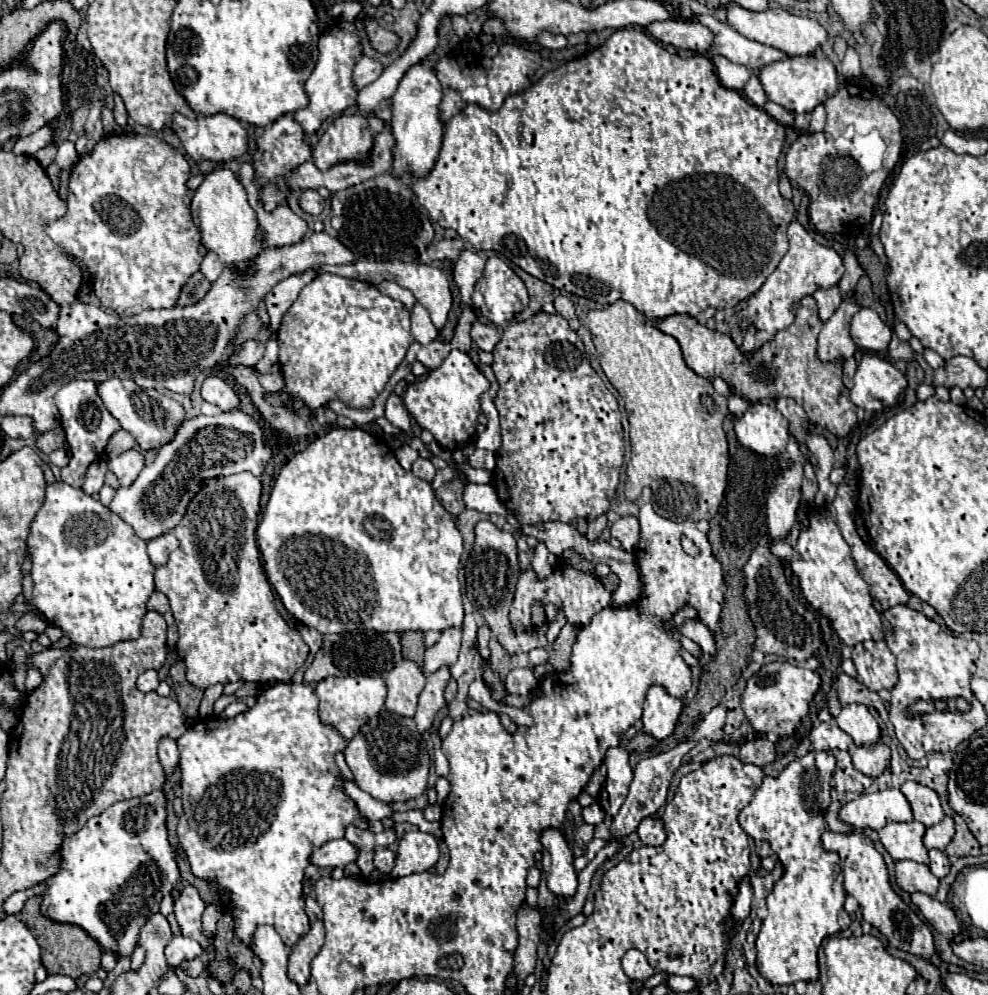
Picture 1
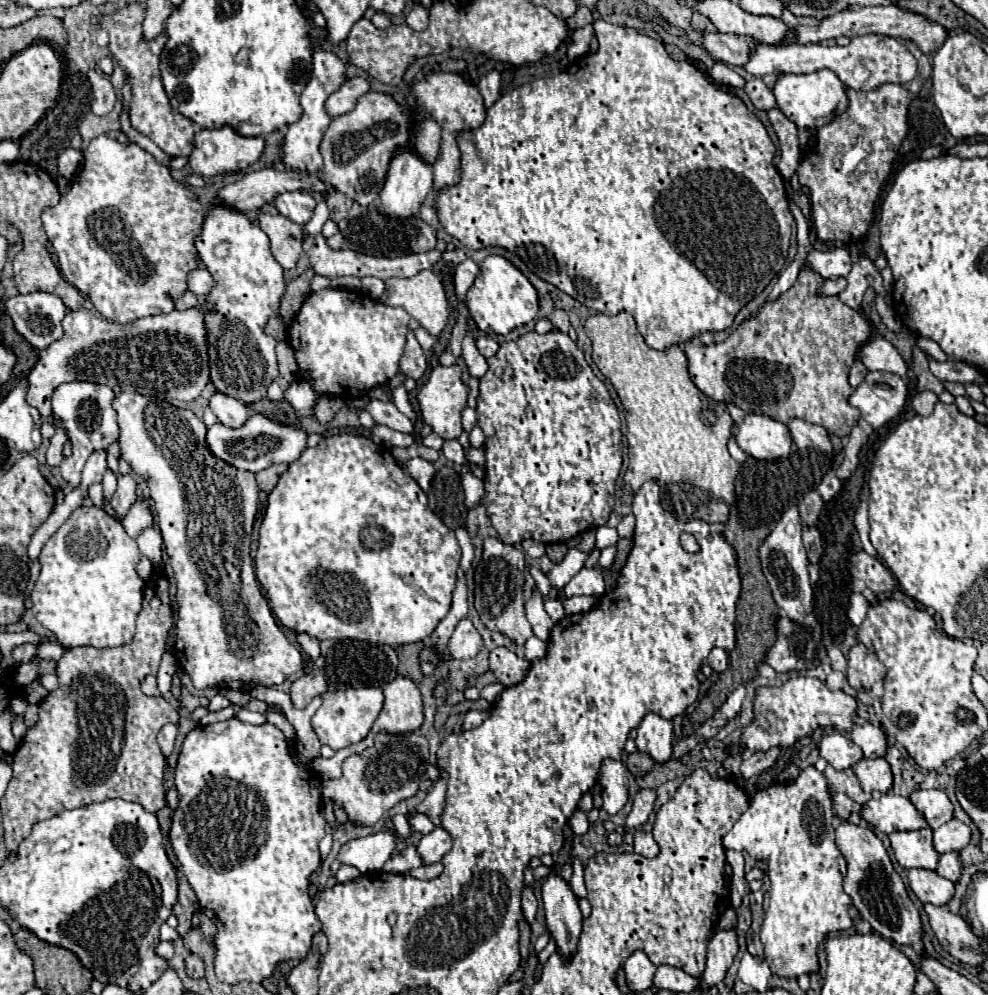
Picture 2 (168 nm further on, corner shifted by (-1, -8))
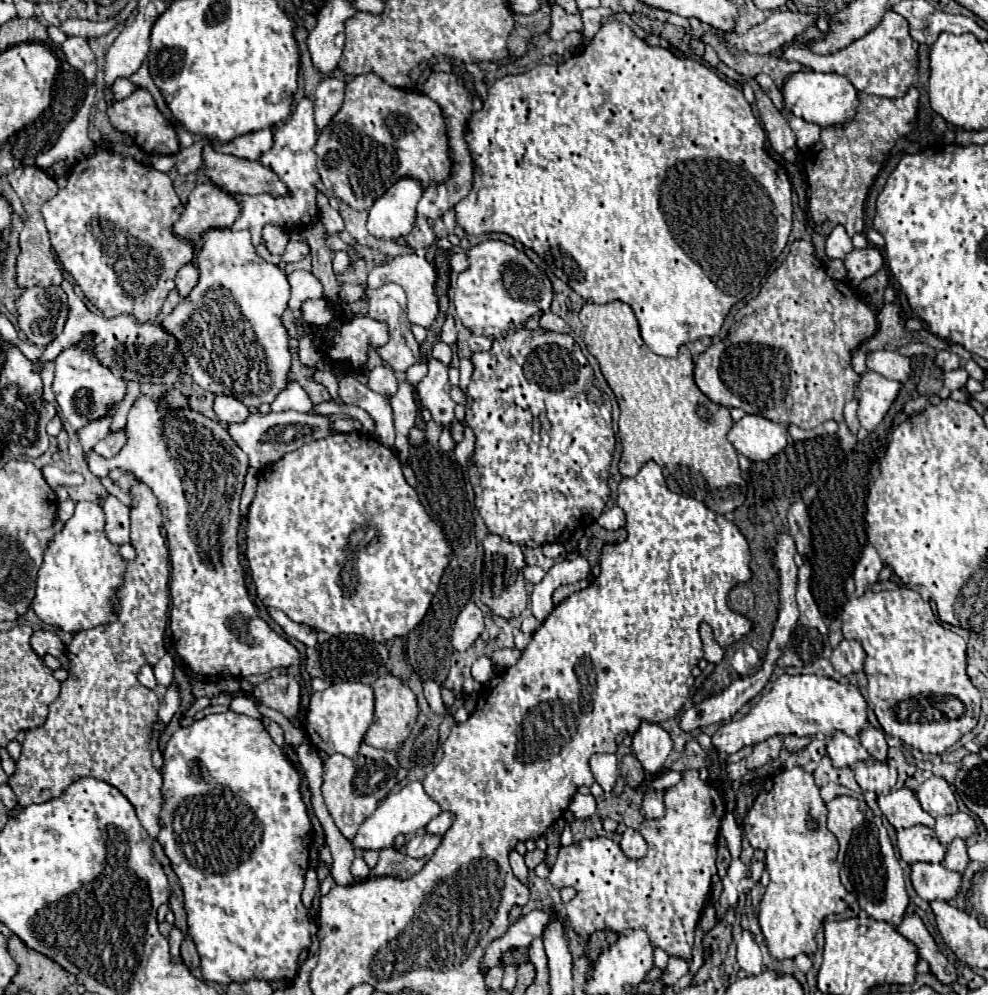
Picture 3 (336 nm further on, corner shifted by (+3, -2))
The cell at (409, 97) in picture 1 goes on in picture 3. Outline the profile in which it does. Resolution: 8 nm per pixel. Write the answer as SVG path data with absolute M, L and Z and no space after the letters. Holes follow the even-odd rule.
M400 178L368 212L368 232L376 238L396 240L414 226L416 204L422 198L422 184L414 178Z

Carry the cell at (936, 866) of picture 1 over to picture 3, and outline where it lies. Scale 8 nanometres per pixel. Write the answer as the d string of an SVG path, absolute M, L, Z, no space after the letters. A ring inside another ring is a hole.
M956 838L950 842L948 850L946 850L946 858L942 862L944 868L954 870L954 872L964 872L968 864L968 854L966 854L966 844L962 838Z

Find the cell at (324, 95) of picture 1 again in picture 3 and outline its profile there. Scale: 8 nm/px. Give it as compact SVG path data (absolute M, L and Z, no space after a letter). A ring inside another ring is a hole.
M302 98L296 104L296 110L292 116L274 132L274 146L262 154L260 162L274 170L282 182L288 184L290 194L272 198L270 194L258 194L258 196L236 196L242 202L242 214L232 224L232 230L250 230L252 242L258 246L262 242L262 226L276 224L286 230L308 226L310 222L318 220L318 208L316 208L316 188L314 184L320 180L320 174L316 170L316 154L314 144L318 138L318 130L314 124L314 102L310 98Z

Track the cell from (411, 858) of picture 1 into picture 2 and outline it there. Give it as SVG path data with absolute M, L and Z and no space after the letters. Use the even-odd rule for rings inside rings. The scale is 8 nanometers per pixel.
M436 828L434 832L422 836L418 844L418 852L424 860L424 864L440 862L440 858L452 848L452 836L444 828Z

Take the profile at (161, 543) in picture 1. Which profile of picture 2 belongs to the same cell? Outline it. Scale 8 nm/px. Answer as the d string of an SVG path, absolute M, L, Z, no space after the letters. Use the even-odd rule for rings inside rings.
M144 528L136 542L140 552L148 556L152 564L158 564L162 560L162 536L154 528Z

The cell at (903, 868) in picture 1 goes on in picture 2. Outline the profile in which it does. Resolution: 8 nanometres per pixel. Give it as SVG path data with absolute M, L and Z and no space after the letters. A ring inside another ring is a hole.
M912 868L910 874L908 874L908 884L910 884L912 892L914 892L924 904L930 902L930 904L934 904L934 906L944 906L944 904L948 904L948 902L952 900L952 896L954 896L954 882L938 876L938 874L932 872L932 870L916 870L916 868Z

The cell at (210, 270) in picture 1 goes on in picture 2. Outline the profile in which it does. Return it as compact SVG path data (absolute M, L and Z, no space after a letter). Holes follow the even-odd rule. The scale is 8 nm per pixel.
M196 268L188 274L188 290L200 300L212 290L212 276L208 276L206 268Z

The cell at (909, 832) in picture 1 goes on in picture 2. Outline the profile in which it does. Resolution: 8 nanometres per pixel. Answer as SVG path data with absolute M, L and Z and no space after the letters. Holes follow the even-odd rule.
M932 828L912 832L892 832L890 842L894 856L902 868L936 870L940 854L932 846Z

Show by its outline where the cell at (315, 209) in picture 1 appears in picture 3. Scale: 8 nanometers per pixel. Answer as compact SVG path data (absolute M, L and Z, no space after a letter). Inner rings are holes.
M210 146L204 148L204 168L214 184L218 184L220 188L232 194L272 194L276 198L288 194L288 186L284 186L284 182L280 182L280 178L276 178L276 174L272 174L272 170L262 166L260 162L226 156L226 154L214 152Z

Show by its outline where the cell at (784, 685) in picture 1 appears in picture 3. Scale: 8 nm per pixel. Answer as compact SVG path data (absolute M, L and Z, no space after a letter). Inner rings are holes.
M782 674L774 682L772 690L760 698L760 704L752 706L742 720L720 726L720 730L712 736L712 746L718 752L734 754L770 736L830 736L834 730L840 730L850 738L856 738L868 722L866 710L866 700L852 684L840 684L832 678L818 678L814 674Z

